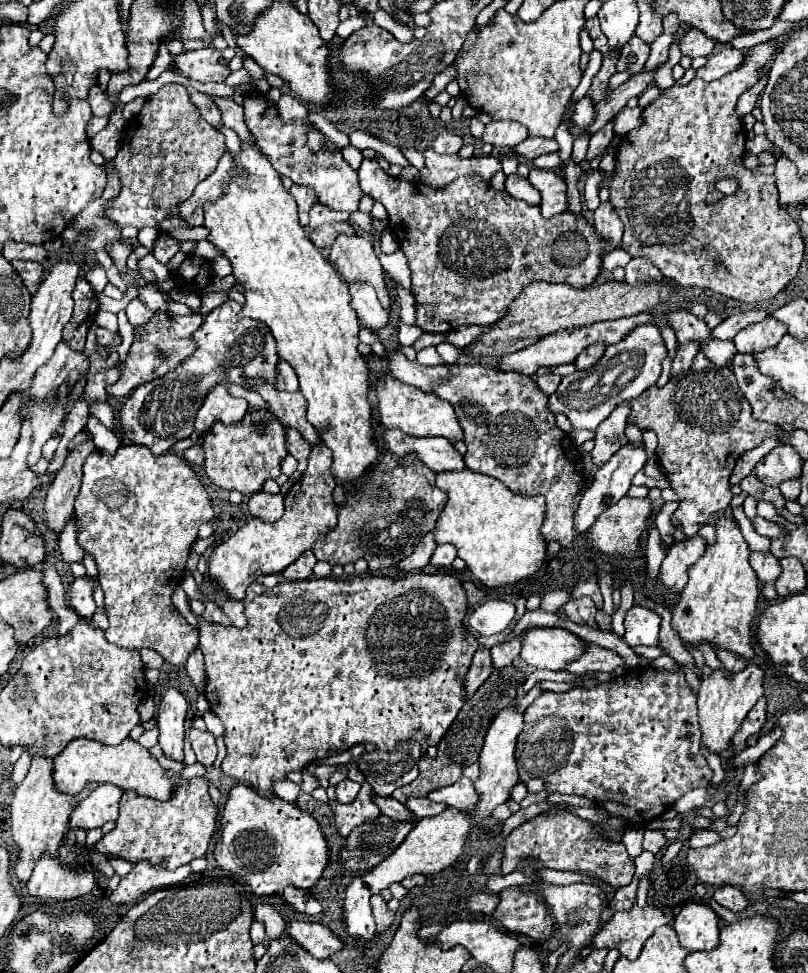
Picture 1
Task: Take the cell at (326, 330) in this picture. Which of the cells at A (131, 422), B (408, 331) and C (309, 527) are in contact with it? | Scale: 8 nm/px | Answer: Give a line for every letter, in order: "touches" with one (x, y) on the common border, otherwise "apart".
A: touches (265, 326)
B: apart
C: touches (332, 461)

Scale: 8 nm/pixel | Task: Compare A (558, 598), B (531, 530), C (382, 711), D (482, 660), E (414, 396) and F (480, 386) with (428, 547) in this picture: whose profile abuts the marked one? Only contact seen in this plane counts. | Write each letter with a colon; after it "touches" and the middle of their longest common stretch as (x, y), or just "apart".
A: apart
B: touches (434, 538)
C: touches (413, 572)
D: apart
E: apart
F: apart

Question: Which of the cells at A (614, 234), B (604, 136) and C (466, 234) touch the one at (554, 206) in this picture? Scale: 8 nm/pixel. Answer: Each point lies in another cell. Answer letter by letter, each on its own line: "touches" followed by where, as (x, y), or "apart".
A: apart
B: apart
C: touches (551, 217)

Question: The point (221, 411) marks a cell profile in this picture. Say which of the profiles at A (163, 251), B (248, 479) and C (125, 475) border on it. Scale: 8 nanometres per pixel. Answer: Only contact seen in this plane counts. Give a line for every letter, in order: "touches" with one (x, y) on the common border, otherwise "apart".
A: apart
B: touches (225, 423)
C: apart

